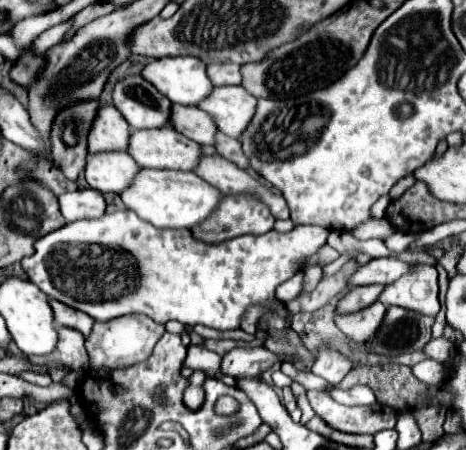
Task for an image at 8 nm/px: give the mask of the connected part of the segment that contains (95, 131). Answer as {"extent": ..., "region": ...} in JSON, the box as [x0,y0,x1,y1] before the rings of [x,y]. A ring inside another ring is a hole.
{"extent":[88,105,130,151],"region":[[[102,105],[100,117],[96,117],[96,125],[92,125],[92,133],[88,139],[88,151],[128,151],[130,149],[130,125],[122,117],[116,107]]]}

